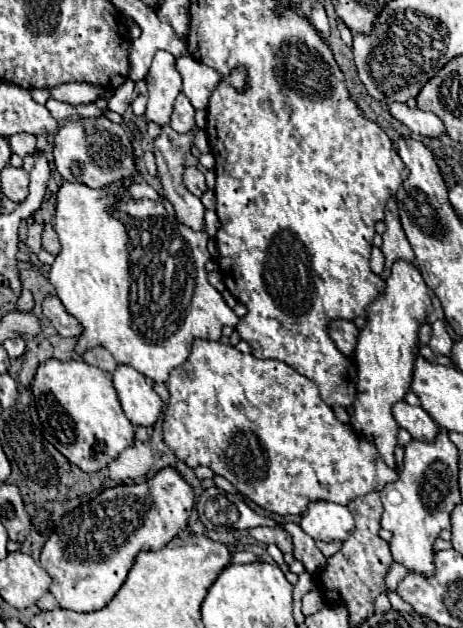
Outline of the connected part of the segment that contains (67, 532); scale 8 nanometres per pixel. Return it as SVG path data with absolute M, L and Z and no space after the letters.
M167 466L167 468L161 468L153 478L145 482L105 488L93 500L65 514L61 518L57 532L53 532L47 538L41 550L41 560L39 560L41 568L53 580L49 586L49 592L55 596L59 606L65 610L73 610L73 612L95 612L107 606L107 602L117 594L117 590L125 582L127 572L131 570L133 558L141 550L161 550L179 534L179 530L187 528L187 520L195 504L193 498L195 494L189 482L175 468Z

